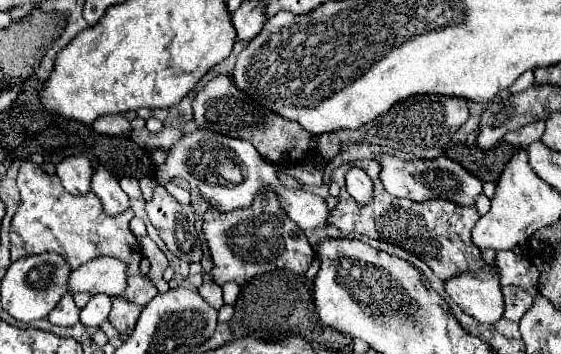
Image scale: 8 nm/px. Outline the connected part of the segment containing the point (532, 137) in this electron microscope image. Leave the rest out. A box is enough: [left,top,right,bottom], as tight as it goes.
[505,121,545,147]

